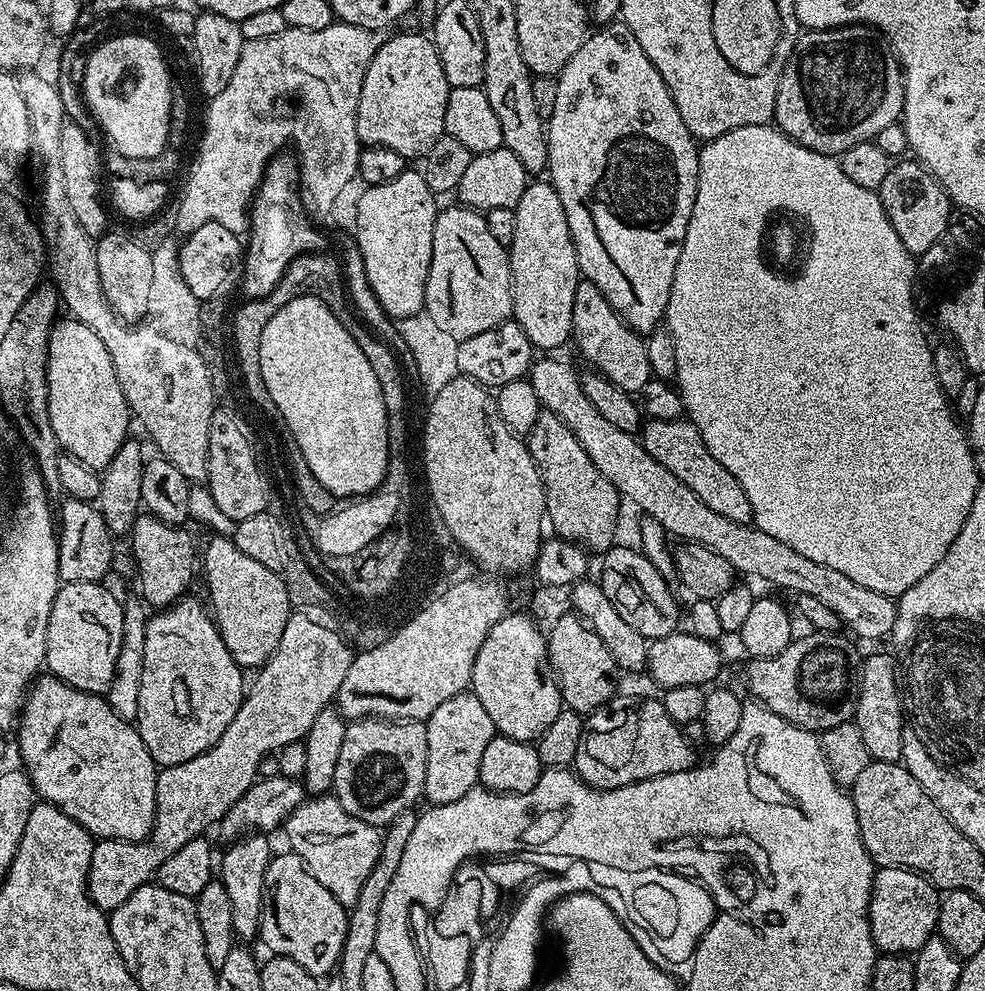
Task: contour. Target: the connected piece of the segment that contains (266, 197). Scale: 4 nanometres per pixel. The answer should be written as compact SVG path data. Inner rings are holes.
M288 154L273 156L264 167L264 179L256 187L256 195L250 205L250 231L246 236L244 266L238 285L239 291L244 291L243 295L249 300L270 294L294 258L307 252L321 251L325 247L323 234L311 228L316 226L310 223L308 211L300 198L302 181L297 157L284 155Z

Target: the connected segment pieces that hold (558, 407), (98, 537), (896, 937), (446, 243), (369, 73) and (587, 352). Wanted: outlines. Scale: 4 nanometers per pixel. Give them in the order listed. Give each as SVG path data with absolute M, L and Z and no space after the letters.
M533 359L530 369L530 379L534 386L534 394L538 394L541 405L552 412L578 438L582 450L590 454L590 460L610 482L625 501L633 500L648 518L661 525L669 537L677 541L690 544L701 544L714 554L722 554L726 562L736 569L737 573L748 576L757 576L776 588L785 588L796 596L809 596L818 598L825 606L830 606L834 614L838 614L841 625L853 637L861 636L864 640L880 640L892 636L894 622L896 621L897 601L886 594L878 594L878 590L870 590L866 586L858 586L846 574L833 570L831 566L822 566L822 562L814 562L786 542L778 542L778 538L766 534L763 530L752 524L739 524L730 522L722 514L710 510L686 482L674 478L662 462L654 462L644 448L643 443L633 433L618 430L607 420L600 411L586 398L586 390L582 390L580 381L581 373L575 372L564 360Z
M71 498L63 502L64 506L58 510L58 570L61 581L65 584L103 581L104 575L111 573L114 568L114 537L111 530L95 503Z
M880 868L872 877L872 893L868 903L870 934L877 949L884 954L917 952L936 932L940 897L936 885L918 872L912 872L909 868Z
M467 206L444 208L435 213L432 221L432 257L424 277L424 306L428 320L434 327L445 331L449 338L459 342L474 338L485 330L494 330L499 324L513 319L512 271L507 247L490 234L487 215Z
M404 32L401 36L390 37L389 40L387 37L374 54L366 70L366 78L362 82L362 94L356 111L356 125L361 145L398 150L398 154L405 158L423 158L430 146L434 146L434 142L438 142L438 138L444 135L448 89L446 70L442 70L438 50L427 35Z
M581 279L578 290L574 290L572 340L574 341L574 345L576 344L577 350L592 363L589 365L591 365L595 371L600 372L610 382L614 382L614 386L618 386L624 392L629 394L643 393L646 382L653 379L650 359L647 357L645 337L641 335L641 333L634 331L632 327L617 314L614 306L610 306L610 302L608 302L602 294L602 290L598 290L598 286L594 286L594 282L586 279Z

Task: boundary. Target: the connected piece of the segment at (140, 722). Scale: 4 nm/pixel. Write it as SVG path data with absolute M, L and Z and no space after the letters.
M181 598L171 608L165 608L149 615L148 625L146 626L142 690L138 693L138 714L134 723L136 729L140 731L142 742L146 742L146 750L150 750L150 754L156 760L157 765L160 766L177 764L178 762L190 762L190 758L198 758L198 754L210 750L210 746L214 746L214 742L218 742L218 738L222 738L222 730L226 730L226 726L230 726L230 722L234 722L234 714L238 714L240 704L244 701L246 695L245 673L240 665L234 662L230 650L226 650L226 642L220 636L220 629L216 627L215 619L210 615L209 609L203 603L200 605L198 601L188 599Z

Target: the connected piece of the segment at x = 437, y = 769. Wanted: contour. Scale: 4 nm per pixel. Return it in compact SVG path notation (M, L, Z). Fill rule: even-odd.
M465 690L454 698L446 698L434 714L427 718L426 746L428 761L426 762L426 782L424 783L423 799L429 805L449 804L458 802L462 794L477 787L482 766L482 754L486 745L497 735L494 722L490 722L490 714L482 707L482 702Z

